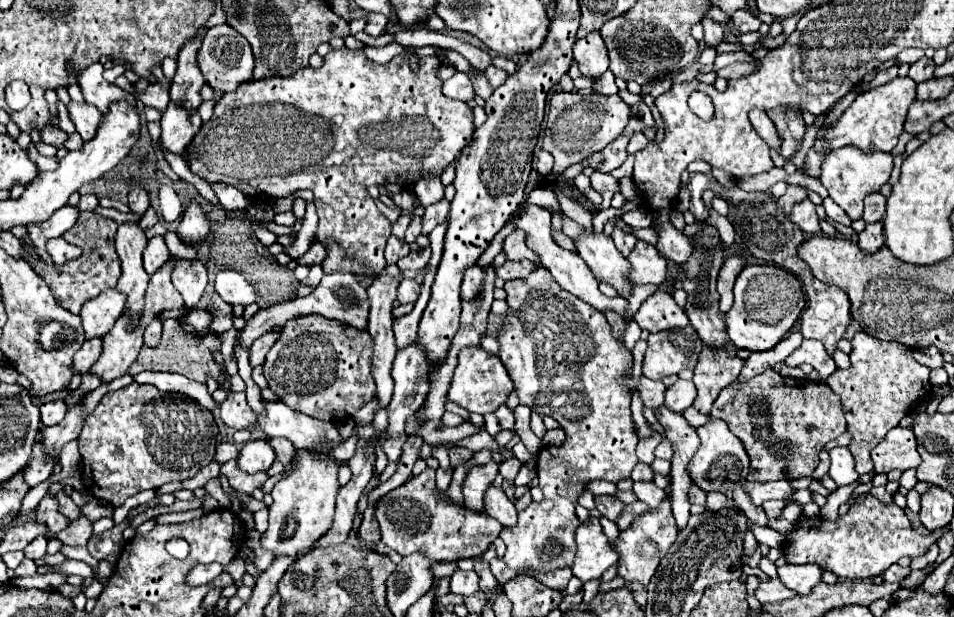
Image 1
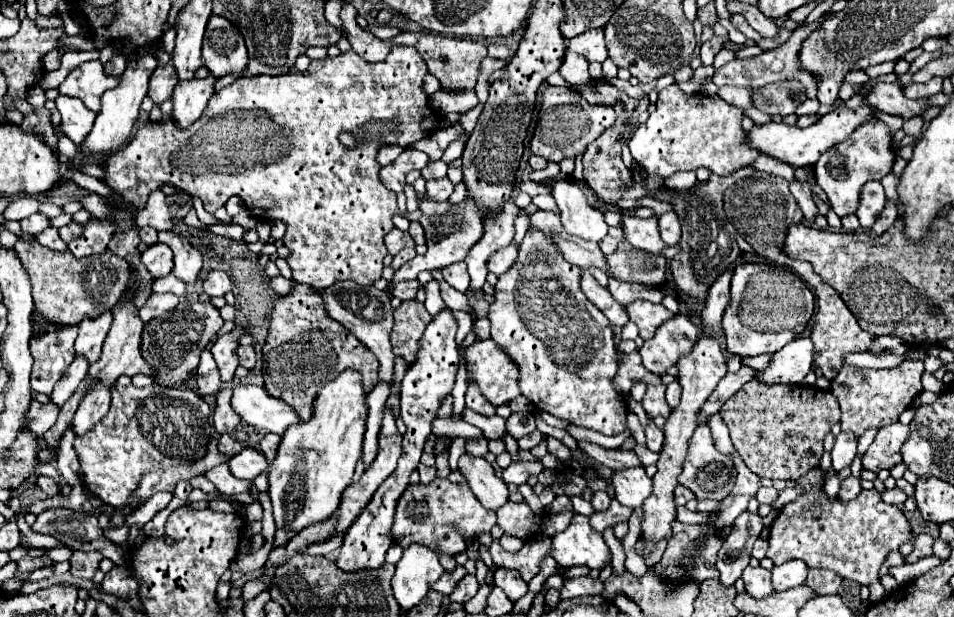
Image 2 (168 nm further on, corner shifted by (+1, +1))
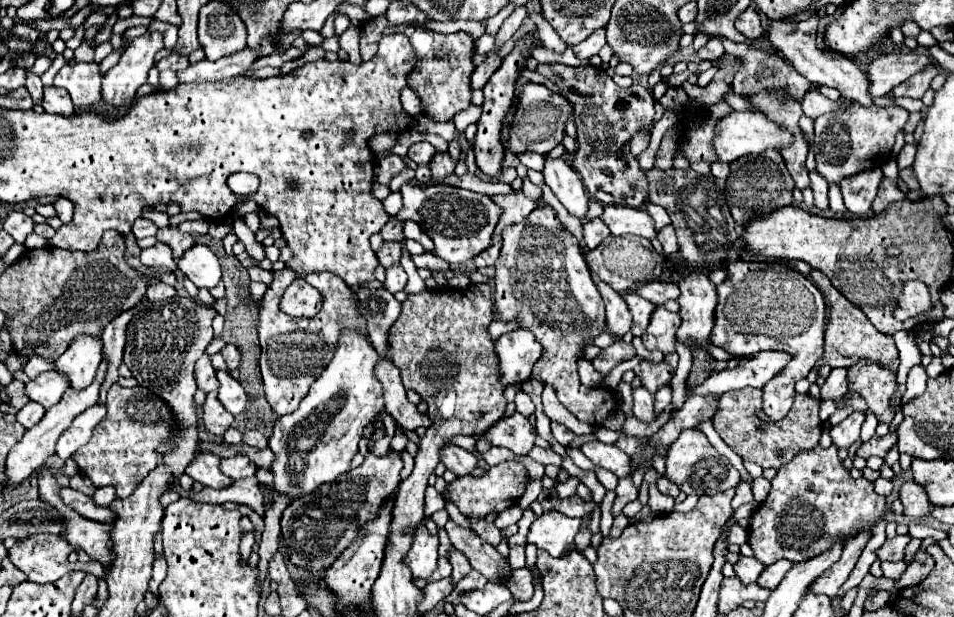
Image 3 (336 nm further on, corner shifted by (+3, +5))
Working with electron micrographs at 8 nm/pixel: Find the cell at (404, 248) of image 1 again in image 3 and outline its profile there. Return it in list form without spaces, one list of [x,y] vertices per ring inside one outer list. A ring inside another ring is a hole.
[[[391,217],[383,229],[381,229],[381,237],[385,241],[401,241],[405,235],[403,235],[403,221],[397,219],[397,217]]]

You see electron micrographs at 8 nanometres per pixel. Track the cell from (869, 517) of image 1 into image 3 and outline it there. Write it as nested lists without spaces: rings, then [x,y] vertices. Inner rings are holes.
[[[815,445],[805,453],[797,453],[797,457],[777,469],[767,499],[753,511],[747,543],[755,559],[763,565],[771,565],[779,559],[799,563],[821,555],[837,539],[847,541],[859,529],[875,527],[883,517],[885,497],[873,491],[873,483],[867,479],[853,479],[837,457],[835,445],[827,449]]]

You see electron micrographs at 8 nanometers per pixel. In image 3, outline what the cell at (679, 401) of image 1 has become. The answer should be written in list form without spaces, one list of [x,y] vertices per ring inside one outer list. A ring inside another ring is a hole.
[[[663,385],[663,387],[655,393],[655,403],[653,403],[655,413],[659,415],[669,403],[671,403],[671,387],[669,387],[669,385]]]

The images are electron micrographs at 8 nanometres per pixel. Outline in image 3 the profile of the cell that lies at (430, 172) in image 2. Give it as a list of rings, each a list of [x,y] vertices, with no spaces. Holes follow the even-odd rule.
[[[415,143],[415,145],[411,145],[409,147],[409,157],[417,163],[417,165],[427,165],[427,163],[431,163],[431,157],[433,157],[433,153],[435,153],[435,147],[433,145],[429,145],[429,143]]]

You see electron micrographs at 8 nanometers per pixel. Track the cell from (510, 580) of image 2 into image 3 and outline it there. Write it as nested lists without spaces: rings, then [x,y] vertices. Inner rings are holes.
[[[451,519],[447,521],[445,529],[449,533],[453,547],[459,549],[469,559],[471,567],[477,569],[479,573],[483,573],[489,581],[501,583],[501,575],[511,571],[509,565],[505,563],[505,557],[501,557],[493,545],[481,541],[481,537],[477,533],[473,533],[471,529],[461,527],[461,525],[453,523]]]

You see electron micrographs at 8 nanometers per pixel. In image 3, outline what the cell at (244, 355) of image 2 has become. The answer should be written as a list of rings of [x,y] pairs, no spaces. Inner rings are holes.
[[[225,345],[225,347],[221,349],[221,355],[223,355],[223,359],[225,359],[229,371],[233,371],[233,369],[239,367],[241,353],[239,353],[239,349],[235,349],[235,345]]]

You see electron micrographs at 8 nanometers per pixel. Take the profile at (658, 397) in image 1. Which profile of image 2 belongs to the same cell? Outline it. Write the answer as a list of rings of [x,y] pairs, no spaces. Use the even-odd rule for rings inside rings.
[[[629,353],[619,361],[619,371],[613,379],[615,389],[619,389],[619,393],[627,395],[631,391],[631,387],[635,383],[645,383],[645,385],[661,385],[661,377],[649,373],[643,365],[641,365],[641,357],[639,353]]]

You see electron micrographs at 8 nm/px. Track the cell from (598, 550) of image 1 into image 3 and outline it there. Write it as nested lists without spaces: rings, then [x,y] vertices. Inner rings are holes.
[[[545,511],[531,523],[527,543],[545,549],[551,557],[561,557],[565,547],[571,545],[573,537],[579,533],[579,525],[581,519],[567,517],[557,511]]]

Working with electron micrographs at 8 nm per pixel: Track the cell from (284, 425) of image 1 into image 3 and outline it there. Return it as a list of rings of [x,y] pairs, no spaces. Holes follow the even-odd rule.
[[[219,369],[217,371],[217,381],[219,381],[219,401],[221,405],[231,413],[231,415],[239,415],[243,413],[243,409],[247,407],[249,399],[245,395],[245,389],[241,387],[241,383],[237,379],[233,379],[227,371]]]

